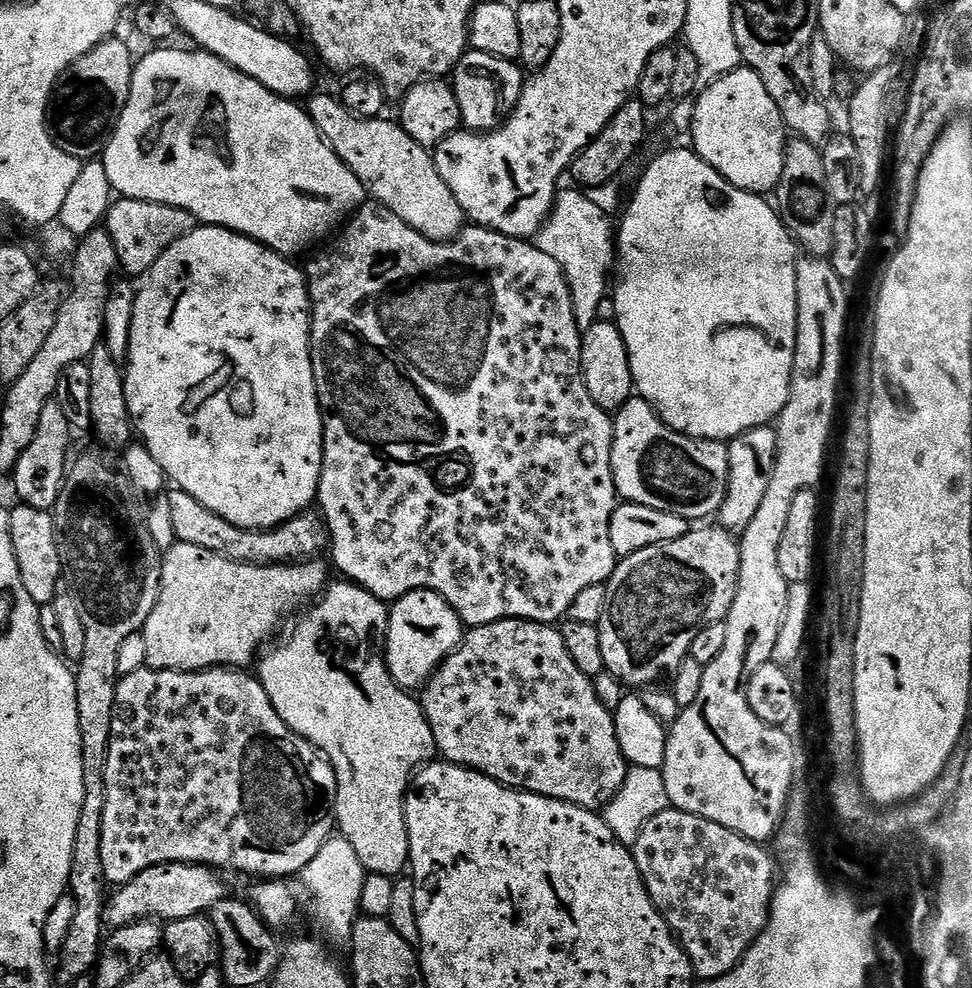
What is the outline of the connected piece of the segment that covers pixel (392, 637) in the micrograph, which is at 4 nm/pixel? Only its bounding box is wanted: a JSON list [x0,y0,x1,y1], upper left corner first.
[384,592,466,690]

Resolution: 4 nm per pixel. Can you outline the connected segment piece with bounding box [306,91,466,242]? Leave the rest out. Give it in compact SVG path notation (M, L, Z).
M318 92L307 97L308 117L314 122L314 126L318 126L324 141L332 147L334 154L338 154L338 158L342 158L342 162L354 174L354 178L362 182L365 193L375 203L386 206L394 214L398 214L402 222L418 230L418 234L422 234L427 240L437 242L455 240L466 227L466 217L462 206L458 206L458 198L450 194L450 186L442 182L442 174L438 174L435 155L418 142L414 142L414 138L410 138L410 134L406 134L404 127L395 119L358 120L350 114L350 110L344 108L335 95L327 96L324 92Z

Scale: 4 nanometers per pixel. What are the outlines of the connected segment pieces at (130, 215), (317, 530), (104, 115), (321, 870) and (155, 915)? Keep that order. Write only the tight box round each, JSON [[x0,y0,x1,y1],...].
[[106,198,198,278],[168,490,330,564],[48,39,136,162],[304,834,365,941],[104,864,225,930]]

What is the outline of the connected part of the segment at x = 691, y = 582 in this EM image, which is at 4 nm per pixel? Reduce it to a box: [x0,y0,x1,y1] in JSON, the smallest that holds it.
[599,526,740,690]

